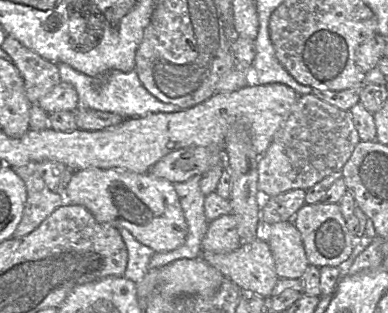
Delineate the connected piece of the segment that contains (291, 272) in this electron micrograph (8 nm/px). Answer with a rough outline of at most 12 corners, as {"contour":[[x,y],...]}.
{"contour":[[291,221],[264,226],[280,279],[301,279],[309,263]]}

